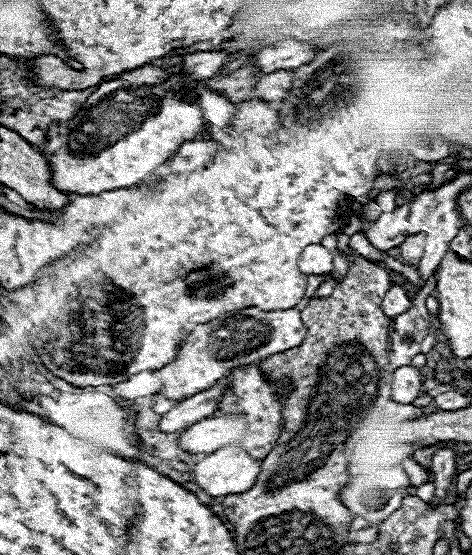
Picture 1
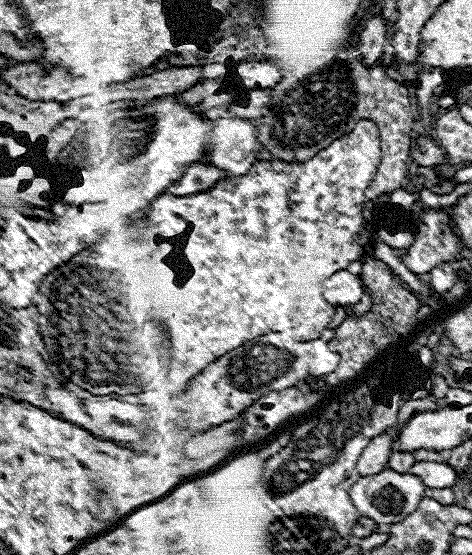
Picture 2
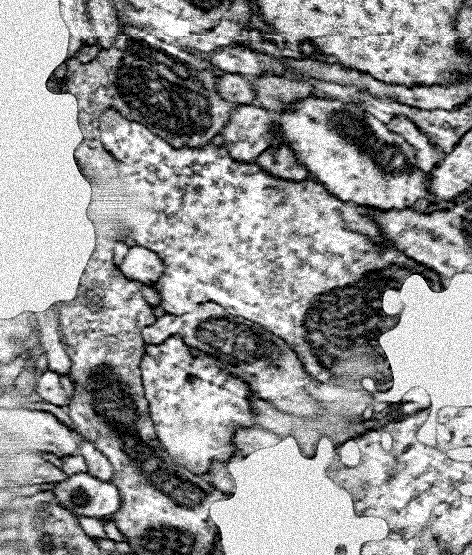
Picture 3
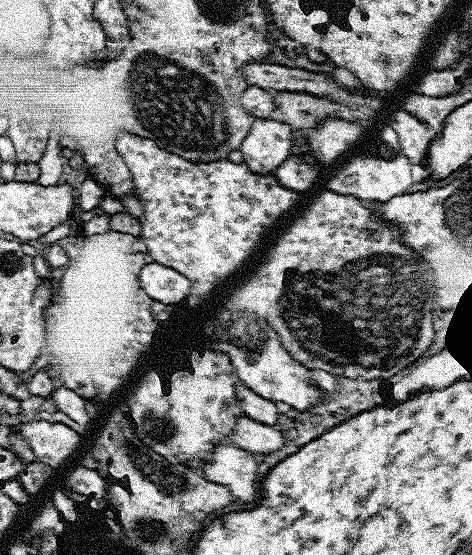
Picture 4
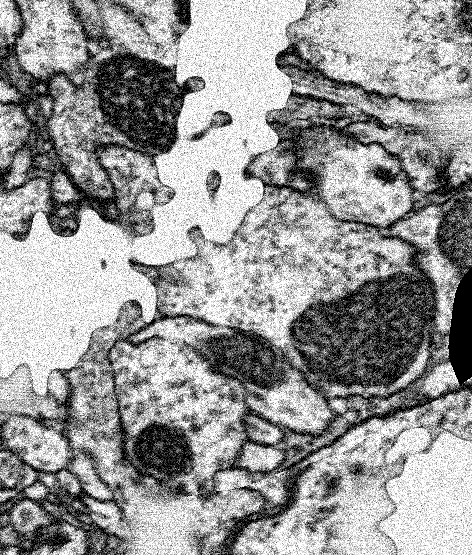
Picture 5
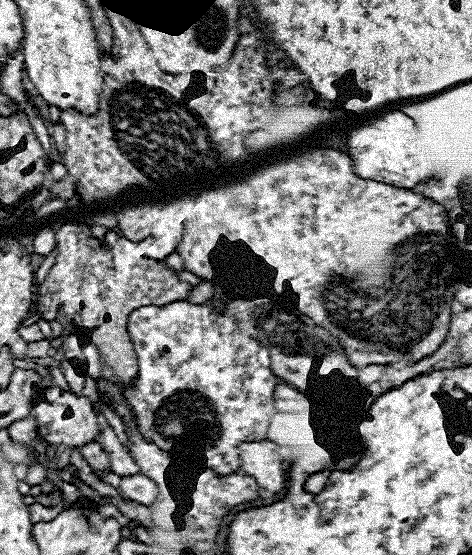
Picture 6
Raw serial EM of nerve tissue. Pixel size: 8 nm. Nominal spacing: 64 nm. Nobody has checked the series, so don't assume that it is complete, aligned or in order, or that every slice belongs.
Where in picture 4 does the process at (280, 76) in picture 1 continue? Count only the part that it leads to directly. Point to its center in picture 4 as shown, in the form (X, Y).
(261, 105)

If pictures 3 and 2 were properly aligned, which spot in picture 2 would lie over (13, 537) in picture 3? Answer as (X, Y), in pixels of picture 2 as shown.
(457, 541)

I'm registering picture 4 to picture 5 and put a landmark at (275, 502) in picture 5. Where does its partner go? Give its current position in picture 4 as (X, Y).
(248, 501)

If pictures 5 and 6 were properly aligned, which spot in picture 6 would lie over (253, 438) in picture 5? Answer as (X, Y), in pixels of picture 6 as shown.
(277, 405)

